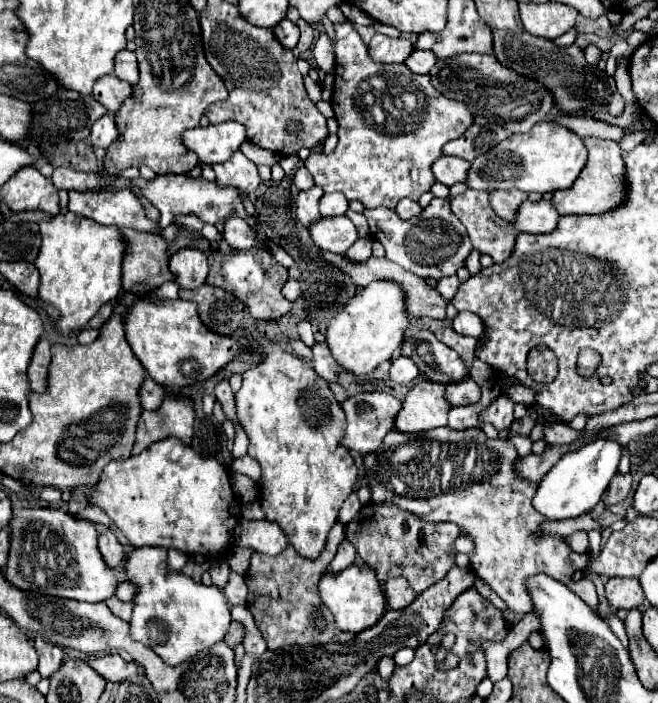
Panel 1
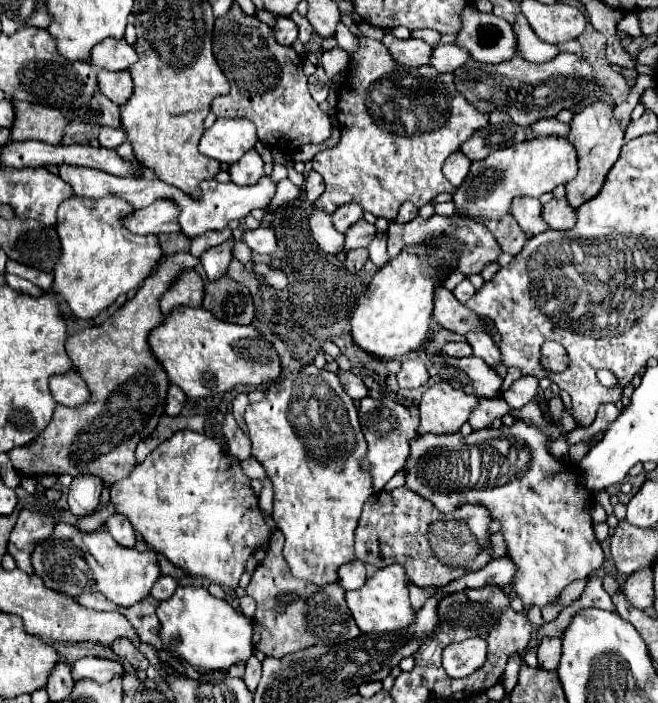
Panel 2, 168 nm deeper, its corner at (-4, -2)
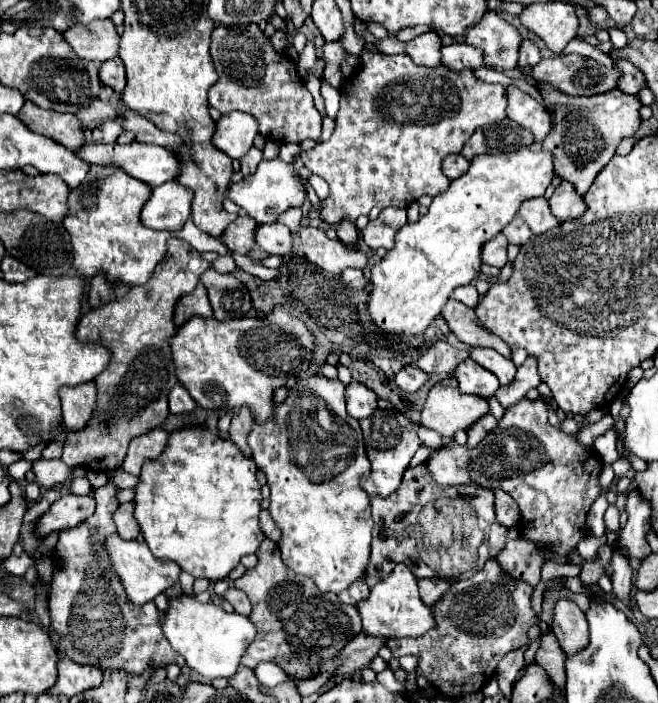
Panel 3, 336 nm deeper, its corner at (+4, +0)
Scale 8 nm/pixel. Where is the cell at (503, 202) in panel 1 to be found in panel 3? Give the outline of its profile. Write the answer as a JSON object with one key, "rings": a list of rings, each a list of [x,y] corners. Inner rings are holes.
{"rings":[[[547,198],[525,200],[525,204],[521,204],[521,208],[519,208],[519,216],[529,224],[529,228],[535,234],[545,234],[547,230],[553,230],[553,228],[561,226],[561,220],[557,220],[551,214]]]}

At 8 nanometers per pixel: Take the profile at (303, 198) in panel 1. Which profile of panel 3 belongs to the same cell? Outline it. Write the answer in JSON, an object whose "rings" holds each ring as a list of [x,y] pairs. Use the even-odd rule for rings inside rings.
{"rings":[[[307,226],[301,232],[301,248],[311,264],[331,274],[341,274],[345,268],[367,266],[367,256],[361,250],[347,250],[339,240],[329,240],[321,228]]]}

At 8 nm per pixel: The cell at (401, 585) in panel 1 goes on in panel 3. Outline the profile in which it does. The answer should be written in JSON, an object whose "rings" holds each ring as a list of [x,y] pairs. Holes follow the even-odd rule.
{"rings":[[[425,578],[425,580],[419,580],[421,598],[429,606],[433,606],[449,588],[451,588],[451,582],[449,580],[441,580],[441,578]]]}

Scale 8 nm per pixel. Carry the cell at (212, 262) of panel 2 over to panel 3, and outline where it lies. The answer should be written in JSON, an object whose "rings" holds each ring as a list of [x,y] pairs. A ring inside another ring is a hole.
{"rings":[[[239,216],[235,222],[229,224],[221,242],[227,244],[227,248],[233,252],[247,254],[255,246],[255,230],[257,230],[255,220],[251,220],[249,216]]]}

